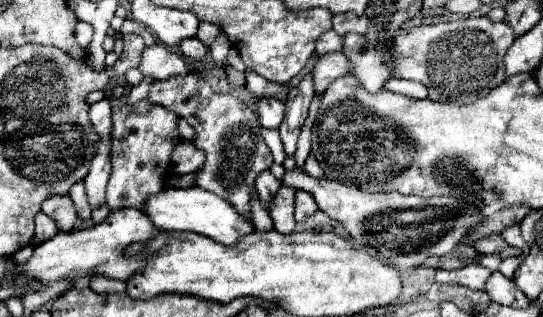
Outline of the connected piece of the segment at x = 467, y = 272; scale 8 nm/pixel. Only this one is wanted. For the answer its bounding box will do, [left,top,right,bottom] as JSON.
[435,264,491,290]

